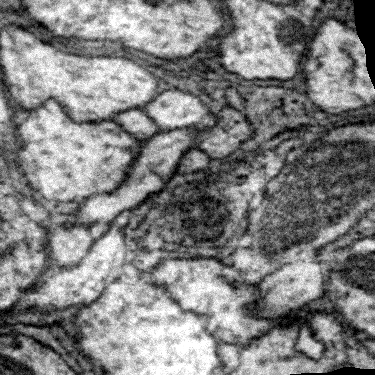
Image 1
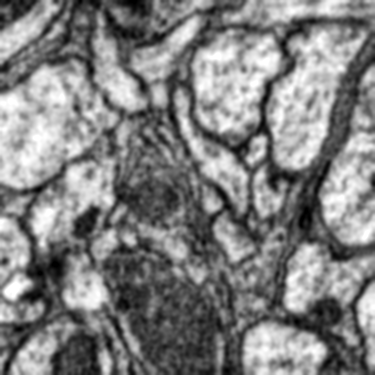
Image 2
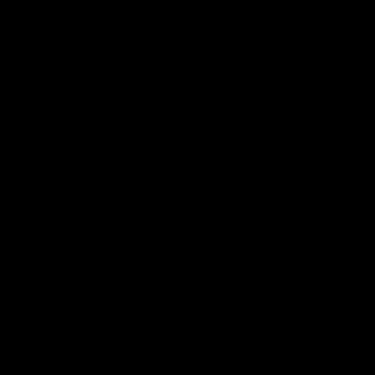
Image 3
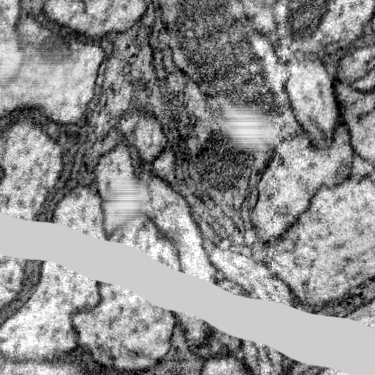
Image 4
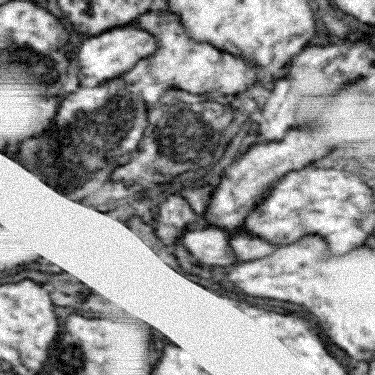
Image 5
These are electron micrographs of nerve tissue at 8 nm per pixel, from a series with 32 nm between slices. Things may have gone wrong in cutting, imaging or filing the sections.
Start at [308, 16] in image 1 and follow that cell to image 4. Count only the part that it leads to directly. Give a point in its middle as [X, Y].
[59, 70]

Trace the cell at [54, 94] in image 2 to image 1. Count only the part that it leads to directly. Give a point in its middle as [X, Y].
[158, 352]

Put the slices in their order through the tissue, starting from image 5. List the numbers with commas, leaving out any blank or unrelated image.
5, 4, 1, 2

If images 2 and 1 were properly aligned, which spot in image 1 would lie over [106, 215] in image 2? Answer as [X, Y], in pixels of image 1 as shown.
[226, 265]

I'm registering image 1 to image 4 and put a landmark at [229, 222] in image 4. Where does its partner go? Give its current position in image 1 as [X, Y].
[155, 235]

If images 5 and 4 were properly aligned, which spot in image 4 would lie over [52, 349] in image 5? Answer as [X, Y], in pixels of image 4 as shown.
[67, 32]

